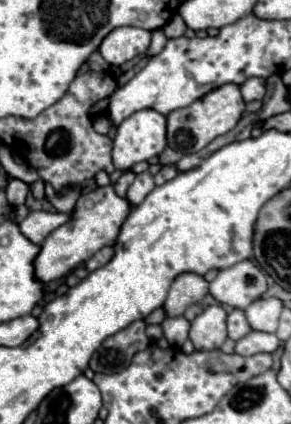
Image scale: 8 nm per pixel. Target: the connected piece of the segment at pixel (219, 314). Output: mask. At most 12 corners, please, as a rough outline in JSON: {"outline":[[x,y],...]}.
{"outline":[[204,309],[190,327],[196,351],[226,341],[226,311]]}

